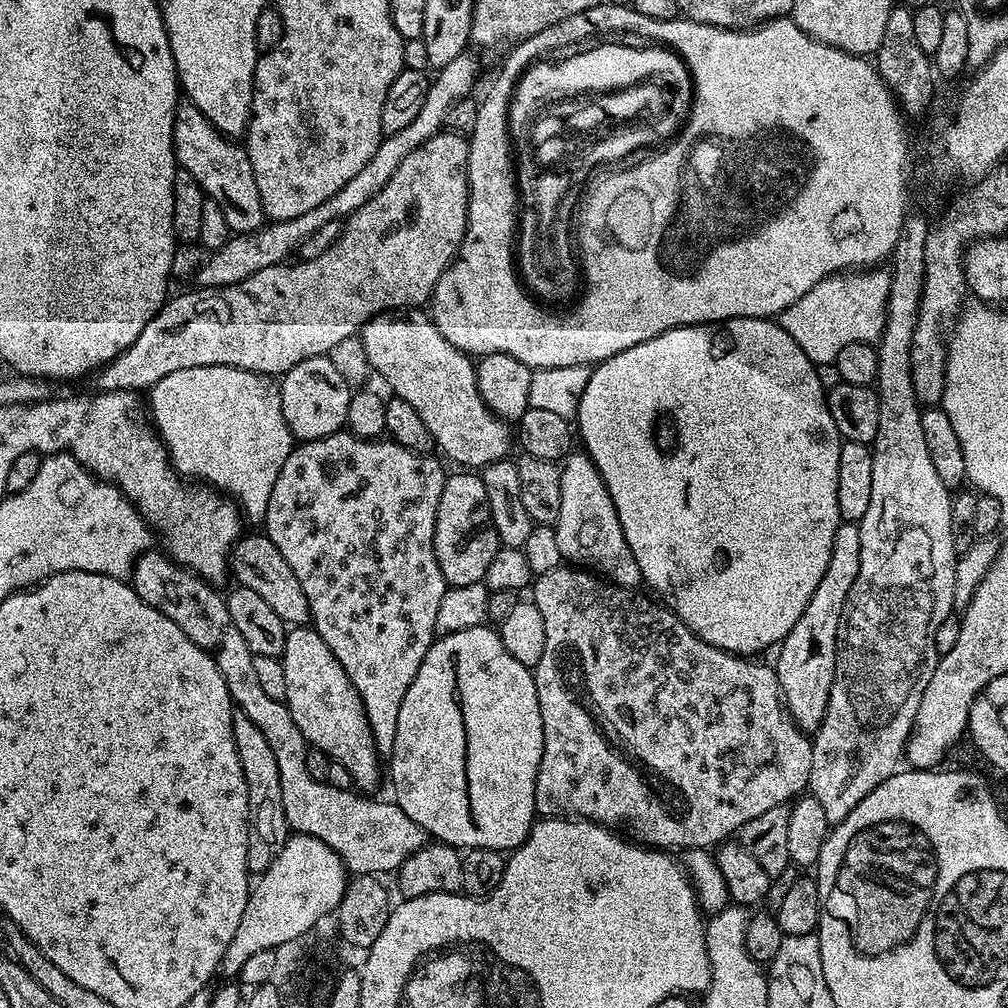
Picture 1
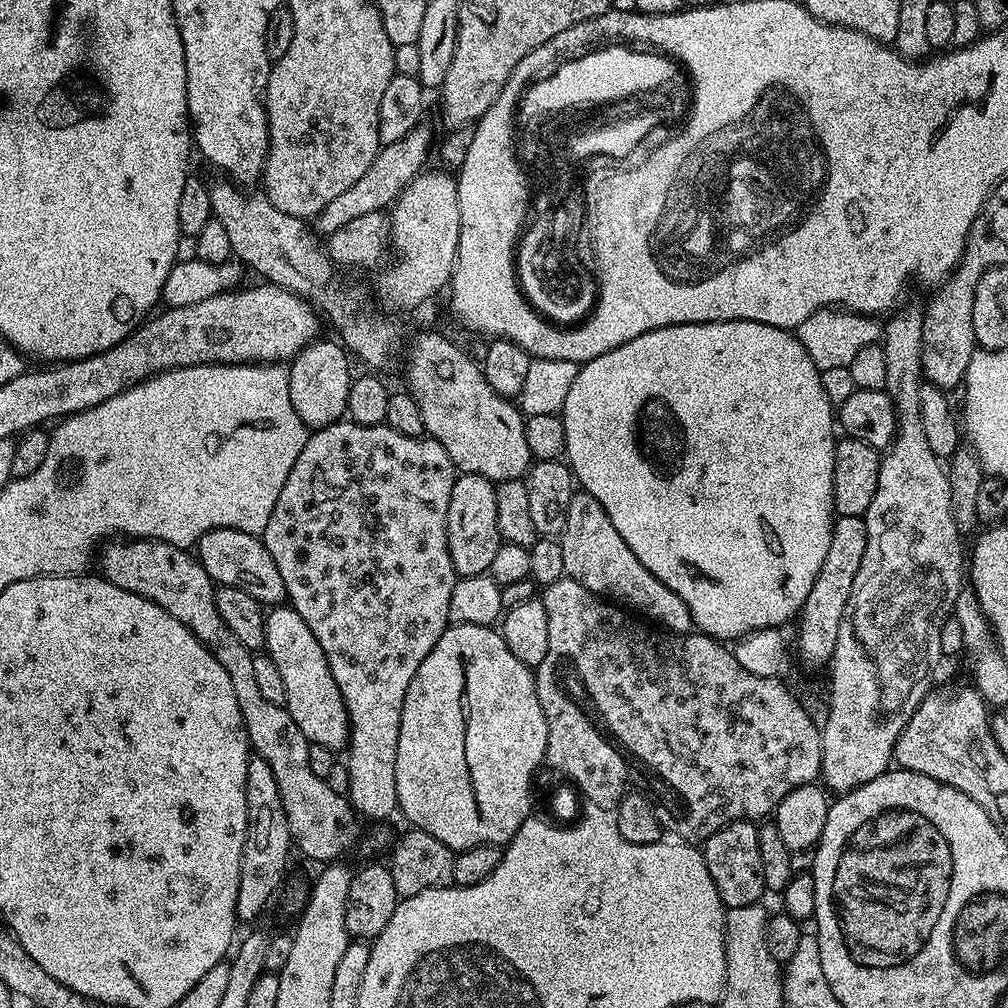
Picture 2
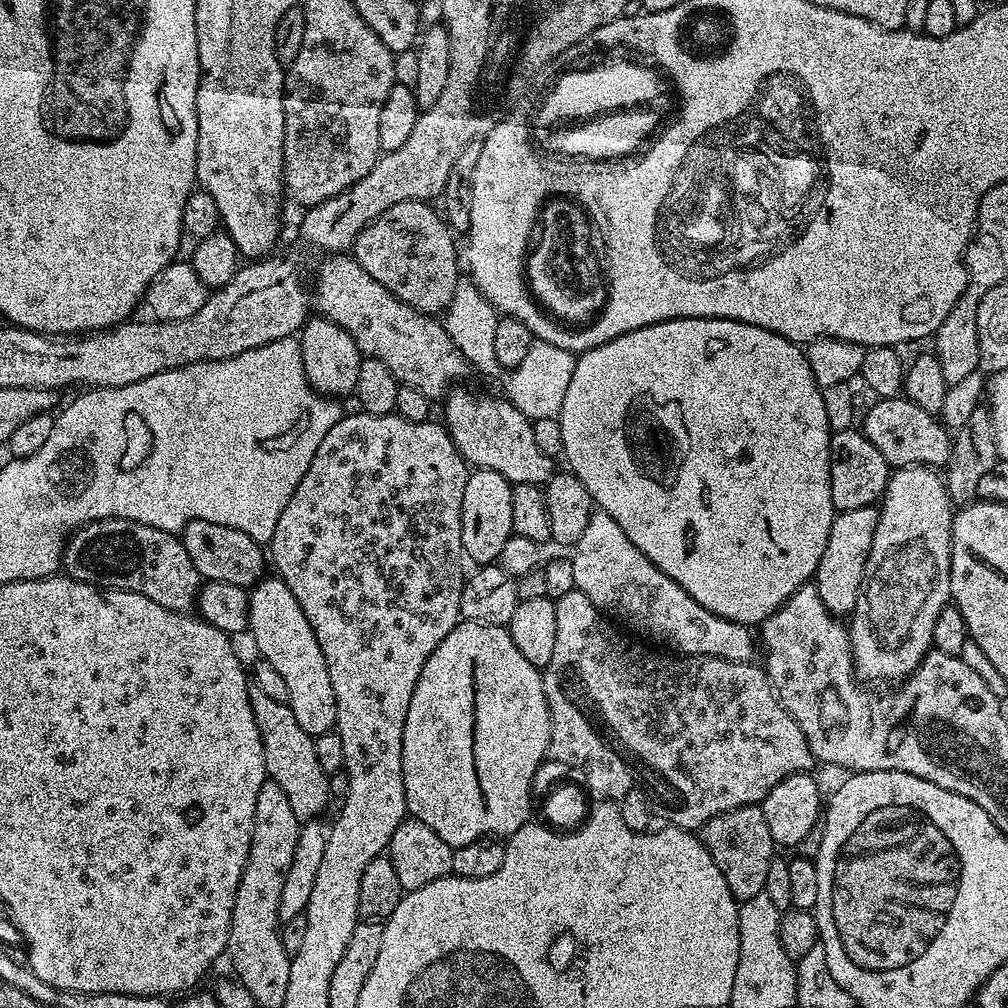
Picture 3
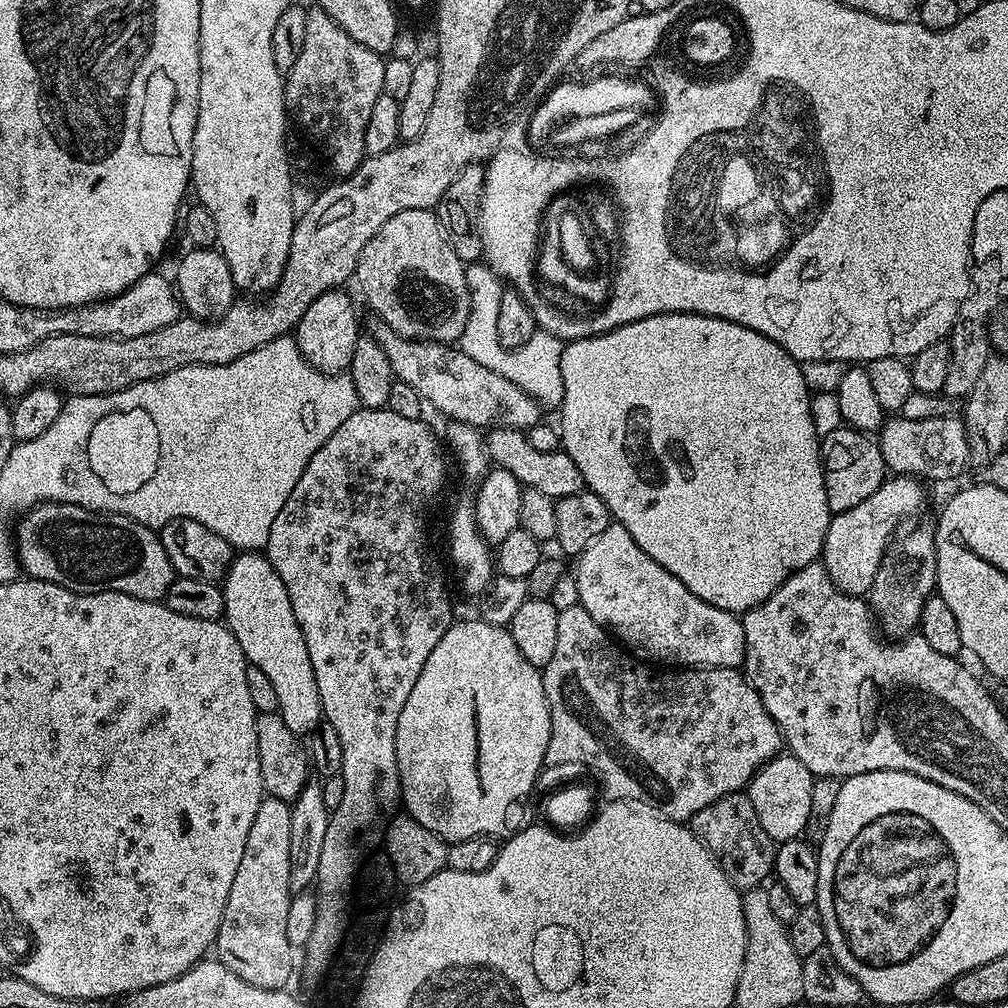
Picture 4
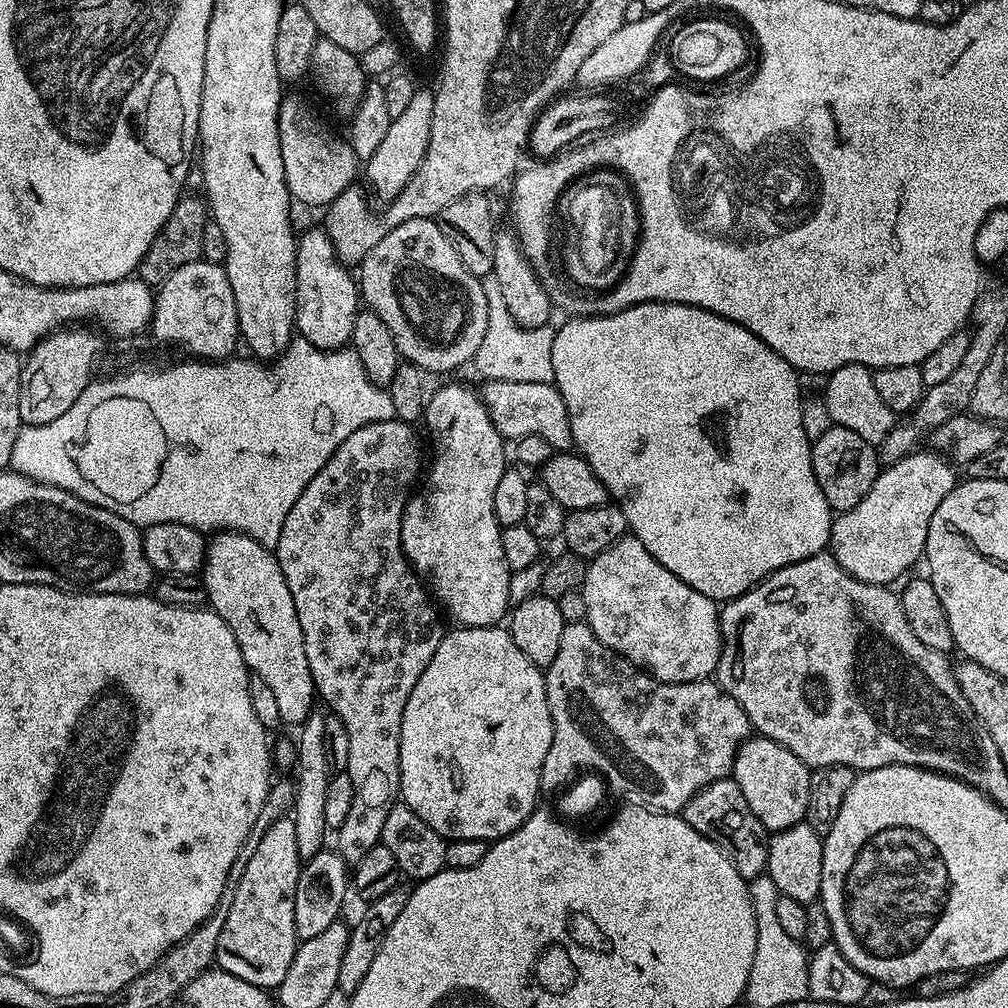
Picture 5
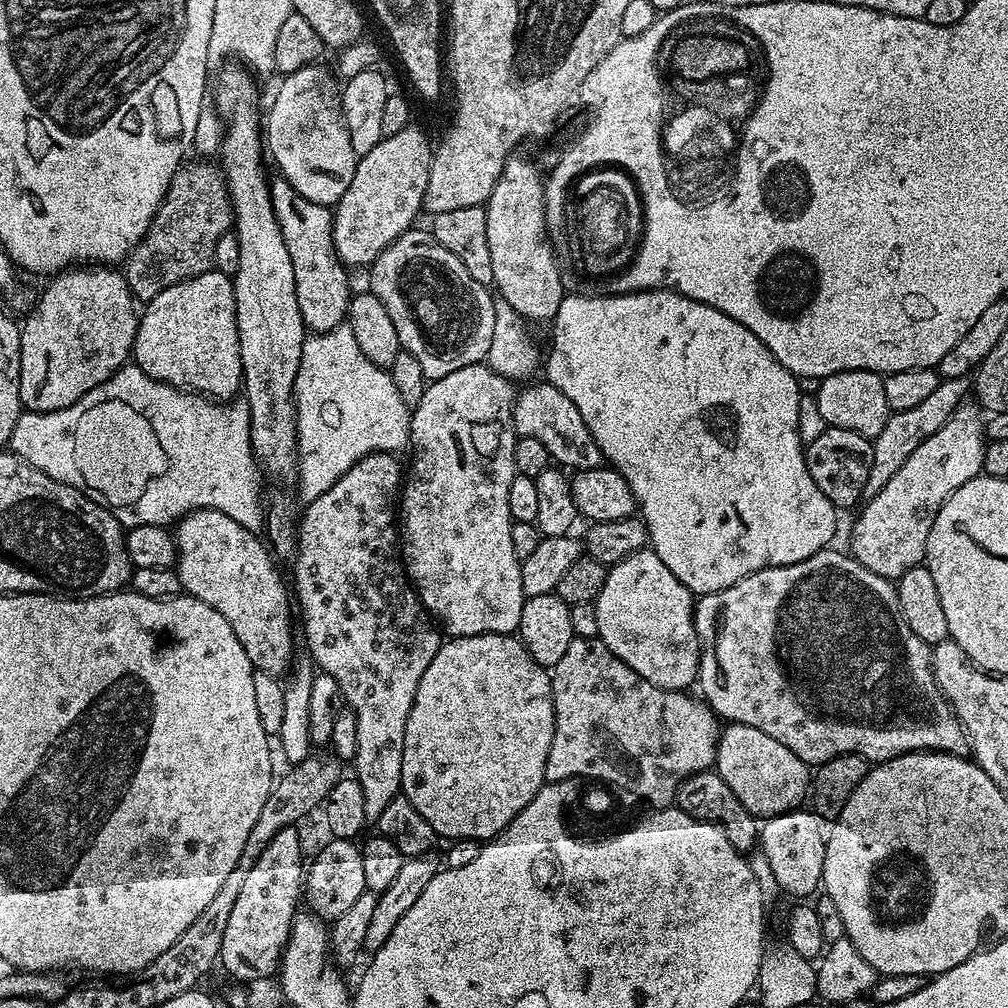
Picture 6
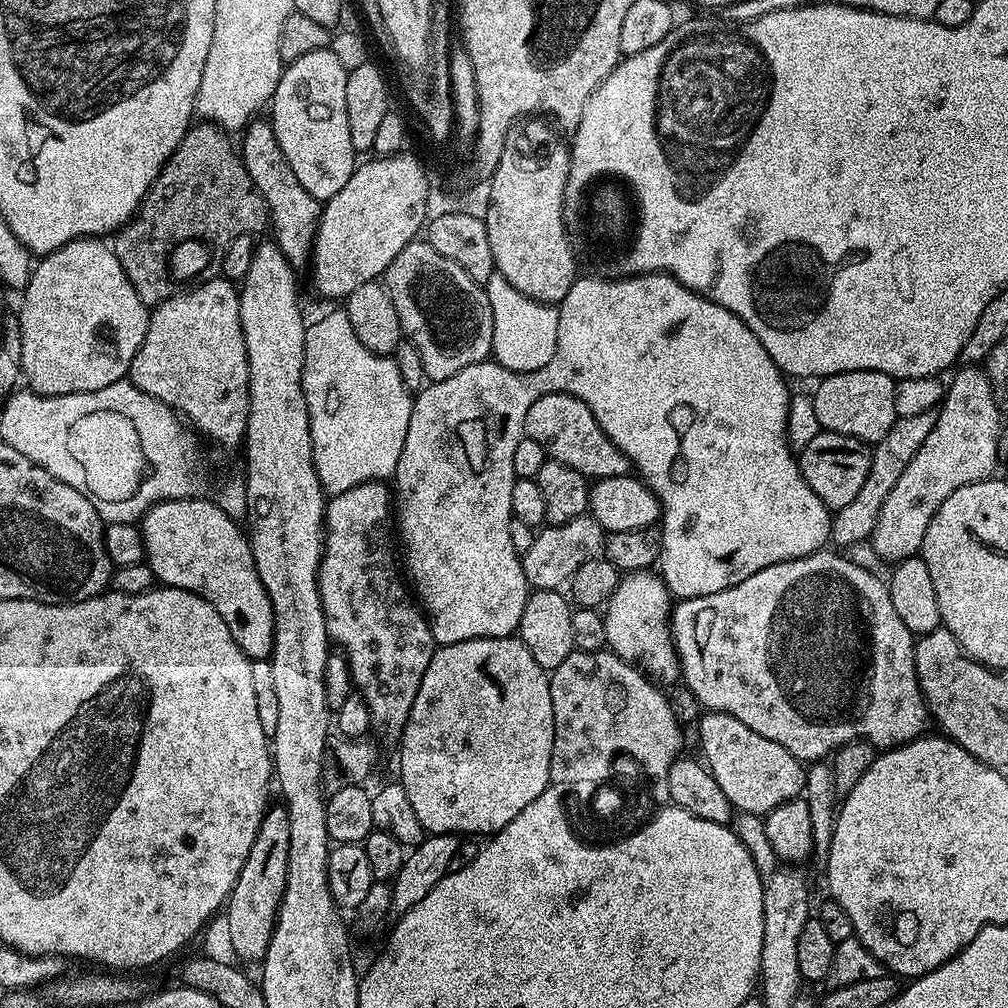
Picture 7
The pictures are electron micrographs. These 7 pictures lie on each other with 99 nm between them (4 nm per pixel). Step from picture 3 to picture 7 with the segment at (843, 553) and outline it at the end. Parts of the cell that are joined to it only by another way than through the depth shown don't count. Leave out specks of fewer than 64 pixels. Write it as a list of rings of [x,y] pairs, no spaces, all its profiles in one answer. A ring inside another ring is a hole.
[[[964,366],[961,369],[953,378],[952,385],[951,382],[947,385],[943,401],[936,412],[934,430],[930,430],[930,438],[922,442],[922,450],[918,450],[918,454],[910,458],[910,466],[902,470],[902,478],[894,482],[894,490],[890,490],[890,494],[886,494],[886,502],[882,502],[882,510],[876,519],[870,545],[872,544],[873,550],[884,560],[899,562],[907,556],[917,555],[922,546],[922,538],[926,538],[926,526],[930,526],[930,518],[934,518],[938,506],[942,506],[942,502],[946,502],[946,498],[950,498],[954,490],[989,479],[995,473],[992,471],[998,467],[996,451],[1002,427],[1002,412],[992,393],[988,373],[980,366]]]

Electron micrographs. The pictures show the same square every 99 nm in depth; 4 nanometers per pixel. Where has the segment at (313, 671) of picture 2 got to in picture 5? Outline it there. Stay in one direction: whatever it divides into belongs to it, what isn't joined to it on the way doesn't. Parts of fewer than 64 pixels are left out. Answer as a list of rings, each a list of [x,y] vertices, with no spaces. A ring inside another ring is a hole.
[[[217,531],[216,536],[207,541],[202,579],[204,595],[211,611],[217,612],[230,626],[238,646],[242,650],[242,658],[246,662],[249,673],[262,678],[262,682],[270,685],[271,692],[278,705],[278,714],[285,725],[303,724],[307,716],[313,715],[312,703],[317,703],[316,683],[310,674],[310,662],[306,662],[306,642],[302,638],[302,626],[298,622],[298,610],[294,610],[294,598],[290,598],[290,586],[286,586],[286,578],[278,566],[275,555],[252,536],[243,536],[240,532]]]

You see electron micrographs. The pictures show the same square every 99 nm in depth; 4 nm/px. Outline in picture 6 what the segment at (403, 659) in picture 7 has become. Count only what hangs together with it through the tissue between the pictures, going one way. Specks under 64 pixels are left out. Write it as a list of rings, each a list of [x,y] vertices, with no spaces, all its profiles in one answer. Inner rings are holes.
[[[373,452],[372,455],[362,458],[326,494],[314,498],[307,505],[304,517],[298,520],[298,539],[294,553],[296,560],[296,592],[294,588],[294,600],[300,603],[300,612],[304,615],[304,636],[308,639],[308,652],[313,665],[323,675],[334,678],[340,687],[340,695],[343,703],[354,710],[358,718],[358,750],[354,761],[354,777],[362,786],[365,799],[365,818],[368,822],[375,820],[390,806],[395,796],[401,795],[400,779],[402,778],[402,746],[406,734],[406,718],[410,718],[410,706],[414,706],[414,694],[418,694],[418,682],[422,682],[422,674],[430,662],[434,662],[434,654],[438,654],[442,643],[442,632],[434,623],[433,617],[425,608],[420,597],[416,595],[416,589],[412,587],[406,569],[402,563],[402,552],[398,547],[398,497],[402,492],[402,479],[400,480],[400,464],[395,455],[387,452]]]

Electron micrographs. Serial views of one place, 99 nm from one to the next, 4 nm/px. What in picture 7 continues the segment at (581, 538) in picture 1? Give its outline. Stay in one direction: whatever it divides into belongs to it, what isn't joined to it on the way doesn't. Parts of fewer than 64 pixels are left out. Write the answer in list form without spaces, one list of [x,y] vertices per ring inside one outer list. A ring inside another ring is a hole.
[[[639,570],[630,572],[620,577],[620,584],[614,590],[614,594],[606,607],[603,609],[602,615],[606,622],[606,638],[607,647],[616,655],[629,663],[638,665],[647,675],[653,679],[666,680],[668,682],[679,679],[680,676],[680,659],[674,643],[672,643],[672,630],[670,627],[670,617],[674,607],[674,597],[668,591],[668,585],[655,571]]]

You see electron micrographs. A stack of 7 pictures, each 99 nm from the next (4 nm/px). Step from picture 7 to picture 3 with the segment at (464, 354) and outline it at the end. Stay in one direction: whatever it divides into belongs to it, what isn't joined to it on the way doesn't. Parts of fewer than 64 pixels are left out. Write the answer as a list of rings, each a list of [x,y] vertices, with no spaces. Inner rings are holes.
[[[407,200],[390,206],[356,235],[351,255],[370,276],[408,304],[425,314],[440,314],[454,298],[456,244],[454,233],[439,211],[423,200]]]

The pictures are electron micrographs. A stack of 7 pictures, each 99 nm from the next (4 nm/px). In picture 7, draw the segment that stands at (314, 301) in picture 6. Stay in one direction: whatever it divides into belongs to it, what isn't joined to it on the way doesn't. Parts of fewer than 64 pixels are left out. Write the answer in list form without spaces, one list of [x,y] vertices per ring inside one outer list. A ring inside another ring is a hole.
[[[256,118],[243,129],[244,148],[242,147],[242,159],[248,177],[252,185],[264,198],[268,205],[270,217],[270,229],[276,237],[274,243],[281,254],[287,258],[293,269],[300,270],[303,264],[307,265],[312,259],[312,243],[316,240],[316,228],[320,224],[322,211],[321,201],[315,200],[294,178],[294,170],[290,170],[290,164],[282,154],[278,146],[278,140],[274,138],[274,130],[267,119]]]

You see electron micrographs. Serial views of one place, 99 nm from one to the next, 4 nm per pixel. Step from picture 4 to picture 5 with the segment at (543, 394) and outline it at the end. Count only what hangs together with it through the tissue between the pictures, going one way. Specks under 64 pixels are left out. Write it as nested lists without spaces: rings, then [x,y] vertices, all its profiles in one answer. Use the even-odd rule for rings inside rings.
[[[486,276],[480,285],[486,294],[486,334],[482,337],[482,346],[478,346],[478,354],[474,361],[476,372],[484,376],[485,381],[501,380],[502,382],[542,382],[551,384],[554,374],[554,338],[556,328],[523,328],[510,318],[510,310],[506,310],[506,302],[502,298],[502,290],[498,286],[496,276]]]

